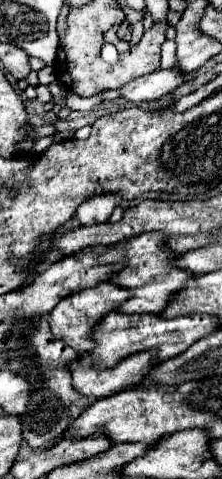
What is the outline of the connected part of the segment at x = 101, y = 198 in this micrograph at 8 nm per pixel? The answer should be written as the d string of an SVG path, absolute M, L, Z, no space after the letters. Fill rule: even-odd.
M96 195L82 203L76 211L76 217L82 225L94 225L94 223L106 223L116 207L116 195Z

